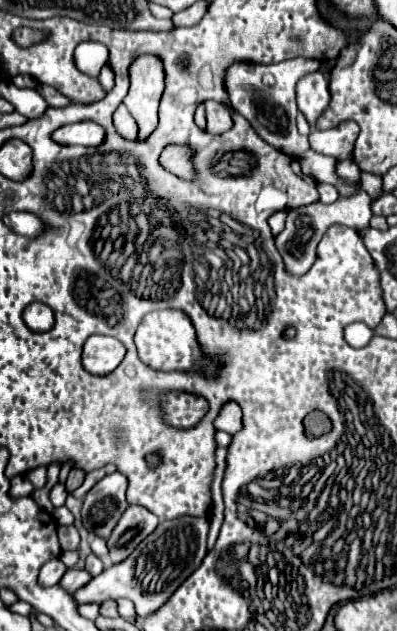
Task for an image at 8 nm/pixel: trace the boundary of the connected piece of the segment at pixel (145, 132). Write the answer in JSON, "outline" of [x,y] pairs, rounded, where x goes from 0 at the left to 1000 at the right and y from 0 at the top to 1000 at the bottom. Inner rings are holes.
{"outline":[[[350,89],[330,101],[330,139],[310,165],[345,195],[350,222],[370,222],[395,203],[411,127],[411,101],[395,89]]]}

